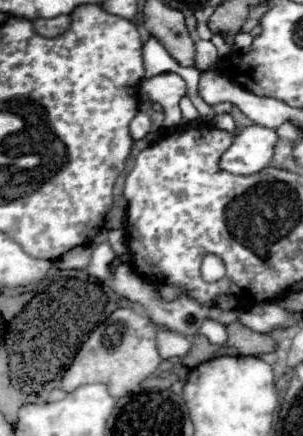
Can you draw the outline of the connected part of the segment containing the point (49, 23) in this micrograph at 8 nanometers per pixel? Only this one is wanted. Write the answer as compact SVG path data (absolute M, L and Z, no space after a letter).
M58 16L58 18L48 18L48 20L44 20L44 18L38 18L38 20L34 20L32 24L34 24L34 30L40 34L40 36L44 36L44 38L54 38L54 36L60 36L64 30L60 30L60 28L64 28L64 24L68 22L70 18L68 16Z

